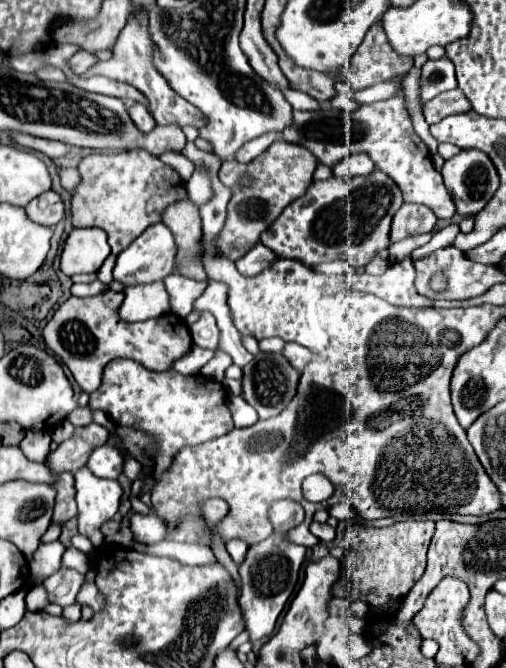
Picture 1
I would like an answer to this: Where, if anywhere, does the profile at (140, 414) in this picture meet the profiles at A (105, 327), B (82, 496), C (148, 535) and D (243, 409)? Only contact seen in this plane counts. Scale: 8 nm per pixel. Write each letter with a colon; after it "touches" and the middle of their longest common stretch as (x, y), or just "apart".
A: touches (131, 360)
B: apart
C: apart
D: touches (230, 412)

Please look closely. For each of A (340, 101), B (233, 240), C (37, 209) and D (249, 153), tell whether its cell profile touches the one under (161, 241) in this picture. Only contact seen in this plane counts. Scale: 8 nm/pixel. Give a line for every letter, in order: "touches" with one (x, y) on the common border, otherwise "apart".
A: apart
B: apart
C: apart
D: apart

